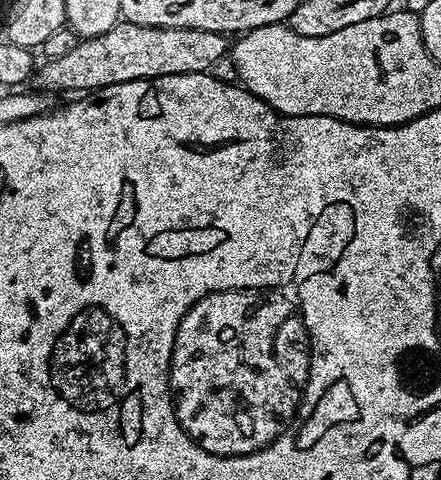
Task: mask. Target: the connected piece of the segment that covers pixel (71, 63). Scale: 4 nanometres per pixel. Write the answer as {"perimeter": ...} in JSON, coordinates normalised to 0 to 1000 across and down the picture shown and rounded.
{"perimeter":[[[272,46],[238,71],[181,81],[141,121],[100,123],[75,152],[75,175],[100,194],[206,196],[238,179],[345,167],[383,154],[474,150],[492,121],[517,115],[519,83],[501,67],[444,58],[358,58]]]}

